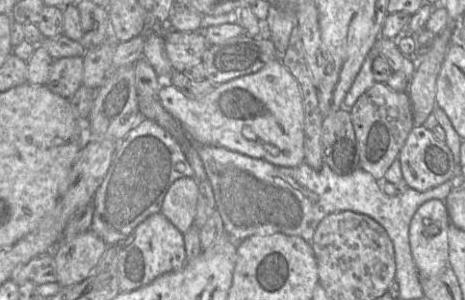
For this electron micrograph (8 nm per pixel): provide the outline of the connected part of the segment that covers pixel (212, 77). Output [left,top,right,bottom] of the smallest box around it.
[202,34,279,85]

